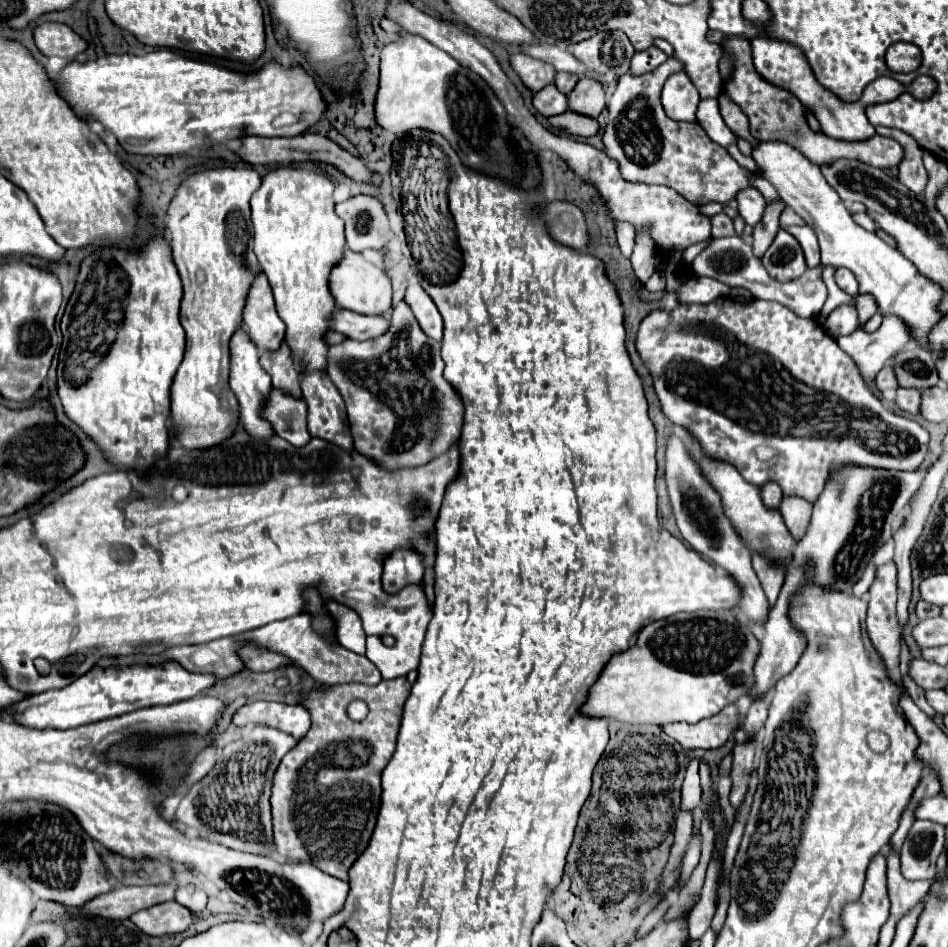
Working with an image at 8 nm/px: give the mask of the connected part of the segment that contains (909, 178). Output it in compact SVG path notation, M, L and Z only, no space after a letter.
M876 127L876 133L884 135L884 137L892 137L894 141L898 141L904 147L904 159L898 165L898 181L904 183L910 191L922 193L926 187L926 181L928 181L926 169L922 165L922 149L914 143L912 137L908 137L906 133L902 133L898 129Z

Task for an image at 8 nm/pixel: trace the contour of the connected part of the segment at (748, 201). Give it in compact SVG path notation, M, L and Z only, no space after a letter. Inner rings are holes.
M748 189L738 195L738 213L748 225L756 225L766 209L766 199L758 189Z

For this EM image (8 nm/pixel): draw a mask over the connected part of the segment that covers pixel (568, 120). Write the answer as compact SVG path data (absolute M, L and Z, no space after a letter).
M564 111L560 115L554 115L548 119L552 127L558 127L558 129L564 129L566 133L570 135L580 135L580 137L592 137L598 133L600 125L596 119L592 117L586 117L586 115L578 115L574 111Z

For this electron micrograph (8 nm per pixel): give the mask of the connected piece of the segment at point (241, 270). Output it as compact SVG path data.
M214 167L188 175L176 189L168 207L166 227L170 231L170 245L174 263L182 277L184 297L180 309L180 323L186 331L184 359L174 375L172 395L172 419L178 431L182 447L200 449L212 447L228 439L238 427L238 401L228 387L230 351L228 343L236 329L242 327L240 309L244 307L244 295L248 295L248 283L252 275L260 271L260 263L252 251L252 221L250 221L250 197L260 187L258 171L250 167Z

